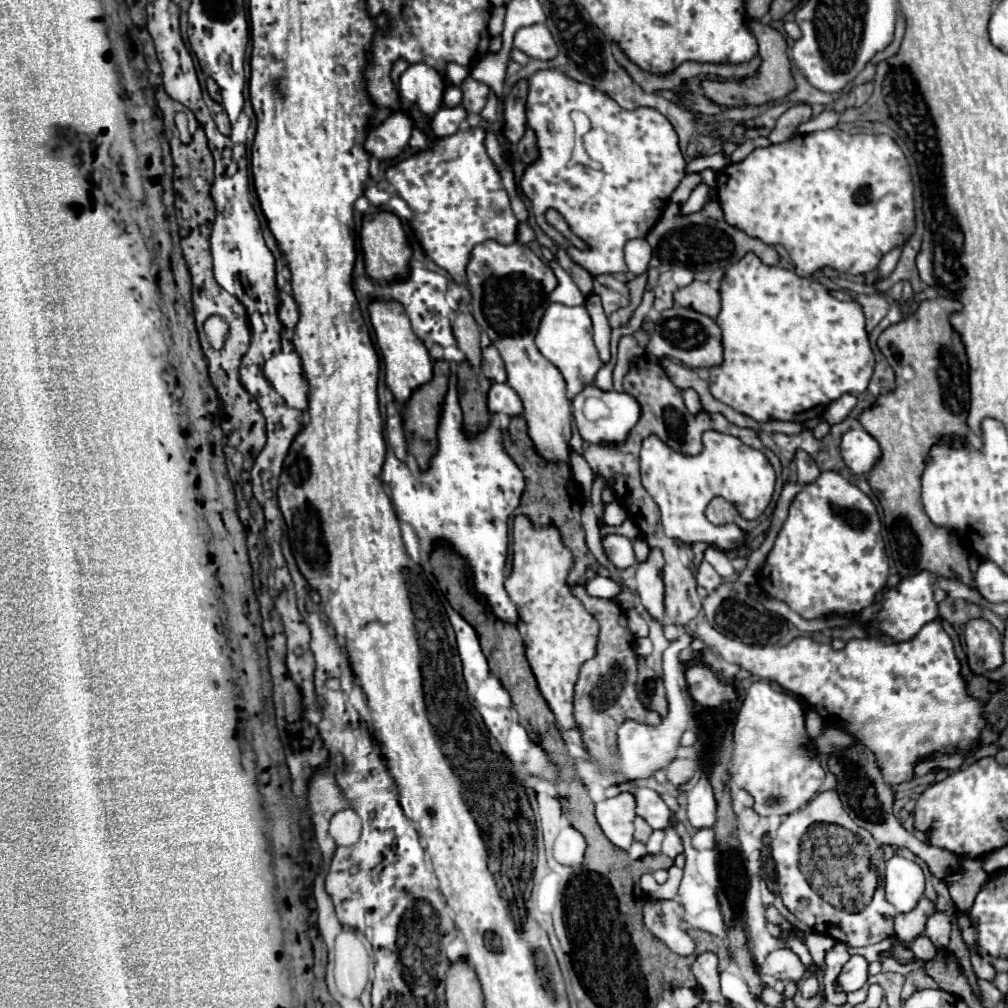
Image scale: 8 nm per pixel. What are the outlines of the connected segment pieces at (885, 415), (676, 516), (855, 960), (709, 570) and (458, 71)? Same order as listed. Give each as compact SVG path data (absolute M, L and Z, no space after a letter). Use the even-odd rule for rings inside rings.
M934 298L924 300L916 314L908 316L906 320L886 328L878 338L878 348L890 362L890 366L896 370L896 390L888 396L880 396L874 406L864 410L860 414L860 424L864 430L878 440L882 448L882 458L870 472L870 488L878 496L882 508L884 508L884 526L888 532L888 542L892 548L892 558L896 564L896 570L900 578L908 578L908 574L918 574L920 570L930 570L936 576L942 578L956 578L962 584L972 584L972 572L968 566L968 552L958 542L956 534L952 530L944 530L942 526L932 524L932 520L924 514L922 502L920 502L920 470L924 470L924 458L928 458L928 446L936 442L936 438L944 438L948 434L956 434L956 438L968 438L970 430L966 424L968 418L968 364L964 346L960 344L960 338L950 326L950 314L956 310L962 310L962 304L958 300L948 298ZM906 370L912 370L914 376L906 380Z
M706 432L704 450L698 456L678 454L656 436L648 436L642 442L640 474L642 486L660 506L666 536L682 542L708 542L720 550L734 548L740 540L744 540L744 532L735 523L712 526L704 516L708 502L714 496L720 496L734 504L742 518L754 520L770 504L776 482L774 468L760 450L722 432Z
M852 956L848 964L844 964L838 980L836 980L836 990L838 992L854 992L862 988L868 980L868 962L862 956Z
M702 562L702 564L700 564L698 574L696 574L696 580L698 580L698 586L704 586L708 592L716 590L716 588L722 584L720 574L718 574L708 562Z
M450 62L450 64L446 66L446 74L448 74L448 78L450 78L456 86L462 84L462 80L464 80L466 76L469 76L469 72L469 66L458 66L458 64L454 64L454 62Z

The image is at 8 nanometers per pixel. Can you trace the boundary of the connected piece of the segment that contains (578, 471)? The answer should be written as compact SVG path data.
M570 452L570 460L572 460L572 474L574 474L576 484L580 486L582 494L586 498L590 498L590 488L592 488L592 480L594 480L590 466L586 464L586 460L580 454L574 454L574 452Z

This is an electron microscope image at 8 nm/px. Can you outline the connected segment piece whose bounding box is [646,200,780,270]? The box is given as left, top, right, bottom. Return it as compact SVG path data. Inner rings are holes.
M716 200L708 202L700 212L690 216L680 216L678 204L668 204L664 214L660 216L660 222L656 222L656 226L648 232L646 240L652 246L654 260L658 260L656 264L682 262L684 266L694 270L712 270L712 268L726 268L728 264L734 264L740 258L744 258L748 252L754 252L764 264L770 266L776 266L780 262L780 256L772 246L724 222L724 212Z

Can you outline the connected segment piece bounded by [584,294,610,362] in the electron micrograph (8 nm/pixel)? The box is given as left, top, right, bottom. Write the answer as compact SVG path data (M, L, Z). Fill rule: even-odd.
M592 294L592 302L584 302L584 306L594 324L594 344L600 352L600 358L602 358L602 362L608 362L610 360L610 326L608 326L606 314L602 310L600 296Z

